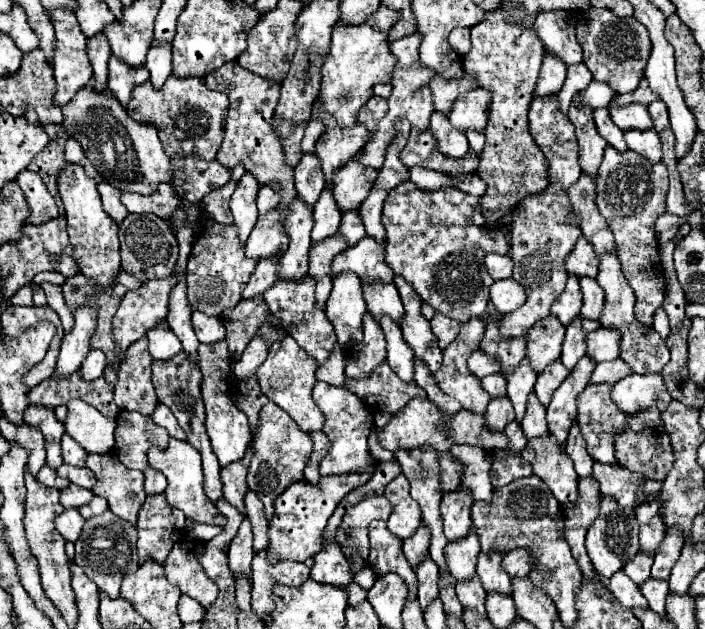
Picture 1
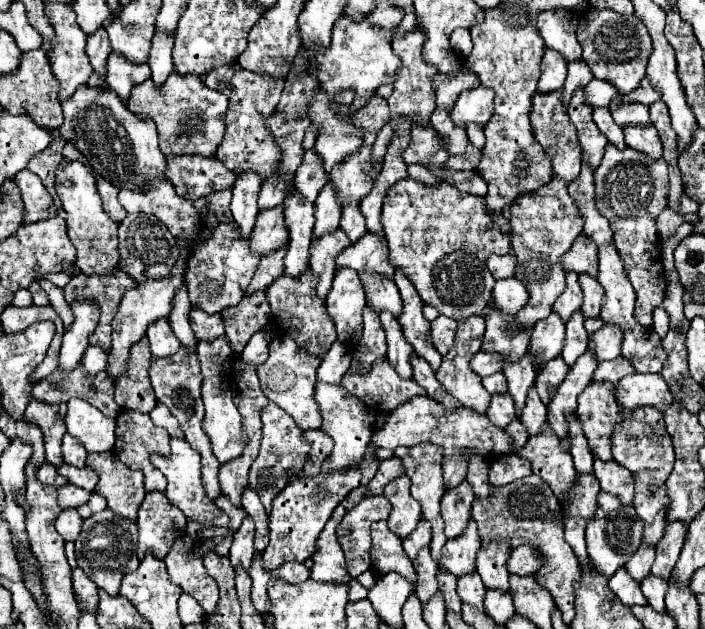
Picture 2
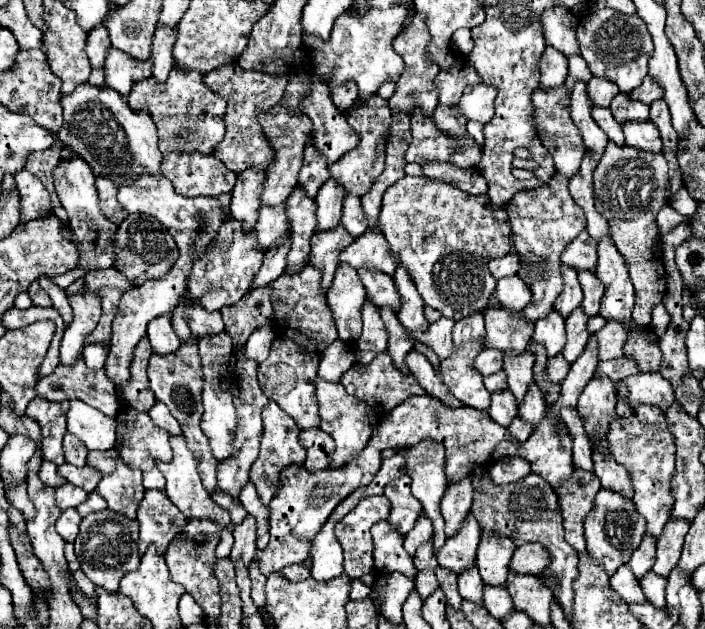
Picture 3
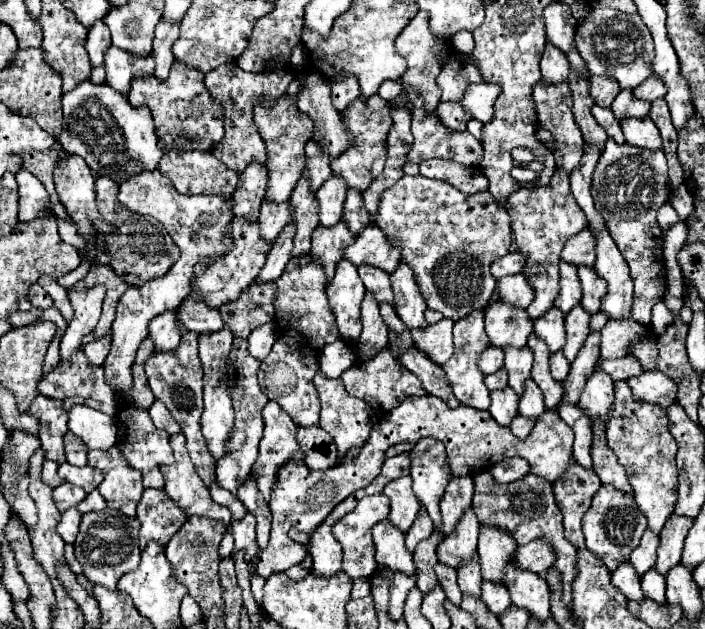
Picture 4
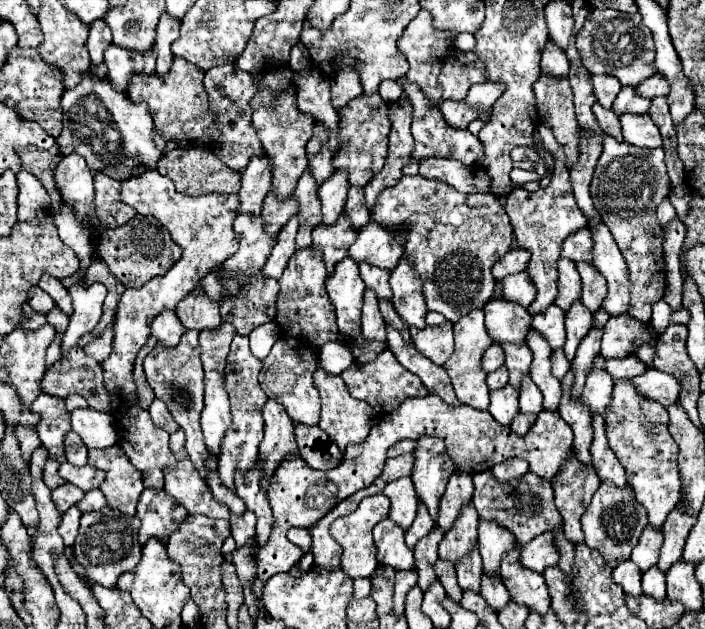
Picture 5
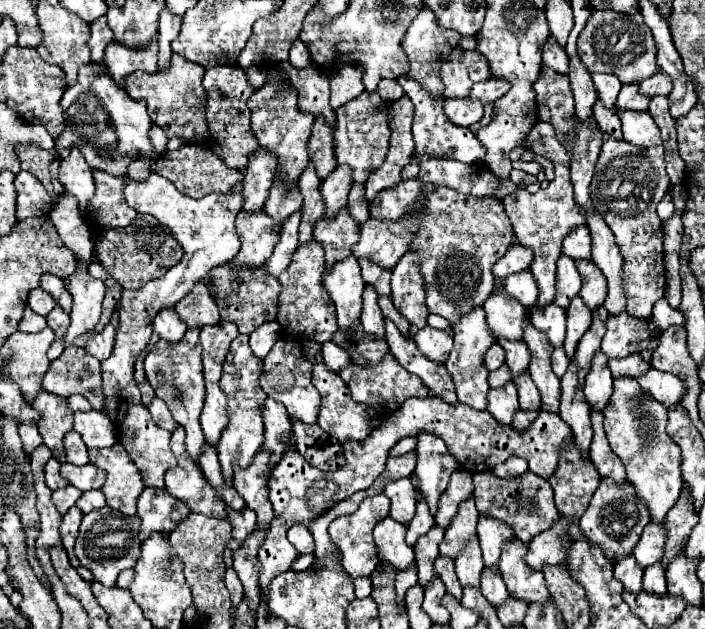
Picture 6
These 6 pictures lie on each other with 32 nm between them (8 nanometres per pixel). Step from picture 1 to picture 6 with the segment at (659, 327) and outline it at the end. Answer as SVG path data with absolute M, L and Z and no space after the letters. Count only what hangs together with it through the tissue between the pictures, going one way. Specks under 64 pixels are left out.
M662 298L654 304L654 312L652 312L652 320L658 326L660 332L664 332L668 326L672 324L684 324L684 314L680 314L678 310L670 308L668 302Z

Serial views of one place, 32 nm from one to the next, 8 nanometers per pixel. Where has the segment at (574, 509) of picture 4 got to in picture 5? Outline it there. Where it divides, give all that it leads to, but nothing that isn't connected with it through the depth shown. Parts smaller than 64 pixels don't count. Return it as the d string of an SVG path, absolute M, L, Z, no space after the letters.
M570 456L560 476L552 480L556 508L564 518L564 534L572 544L584 544L580 518L586 512L598 486L600 478L596 476L596 470L592 466L584 468L584 464L576 460L576 456Z

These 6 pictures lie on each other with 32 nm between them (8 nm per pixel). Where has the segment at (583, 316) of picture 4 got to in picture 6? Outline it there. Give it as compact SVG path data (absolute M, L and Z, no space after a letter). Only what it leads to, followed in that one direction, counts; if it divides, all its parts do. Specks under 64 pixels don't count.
M578 296L568 306L566 314L568 314L568 320L566 320L566 342L564 342L564 350L566 350L568 358L572 358L574 352L576 352L576 346L578 346L580 338L588 332L588 328L592 324L592 312L588 312L588 308L584 308L584 302Z

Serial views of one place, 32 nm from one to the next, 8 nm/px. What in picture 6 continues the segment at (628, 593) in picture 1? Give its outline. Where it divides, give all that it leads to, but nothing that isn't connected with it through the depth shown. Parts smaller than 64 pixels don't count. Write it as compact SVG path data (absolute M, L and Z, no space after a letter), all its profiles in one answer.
M626 556L614 566L614 578L632 594L642 592L642 574L642 568L636 564L636 560L632 560L632 556Z

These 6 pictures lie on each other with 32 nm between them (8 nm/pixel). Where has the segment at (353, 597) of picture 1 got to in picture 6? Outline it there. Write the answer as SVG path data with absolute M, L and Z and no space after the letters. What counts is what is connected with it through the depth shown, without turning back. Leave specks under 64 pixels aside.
M356 578L354 588L356 588L356 598L366 598L366 596L370 596L372 582L370 582L370 578Z

